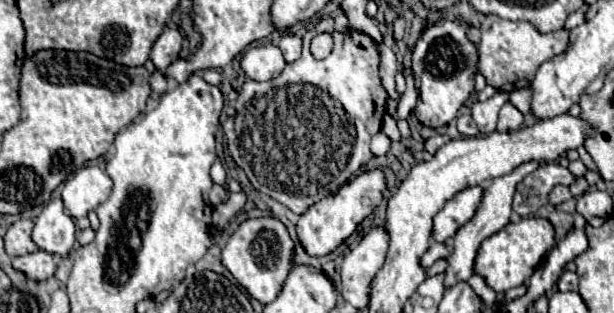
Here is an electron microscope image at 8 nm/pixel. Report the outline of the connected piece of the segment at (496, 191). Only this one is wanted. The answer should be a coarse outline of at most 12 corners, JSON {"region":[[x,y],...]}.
{"region":[[538,167],[492,179],[452,237],[446,287],[474,275],[480,243],[508,225],[516,185]]}

